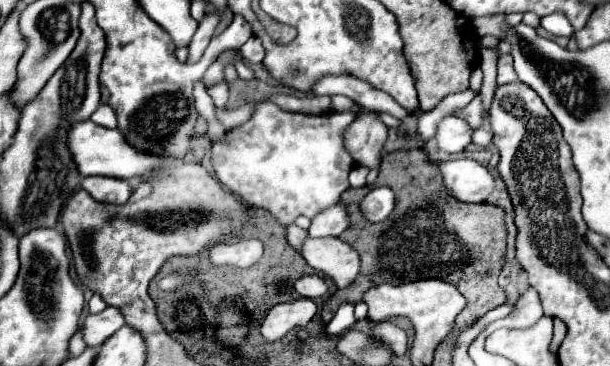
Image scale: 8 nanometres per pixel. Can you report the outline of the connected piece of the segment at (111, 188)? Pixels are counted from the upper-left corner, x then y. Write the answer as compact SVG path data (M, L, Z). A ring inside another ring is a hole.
M83 177L81 187L101 203L115 203L121 205L131 195L131 183L119 181L115 177Z

